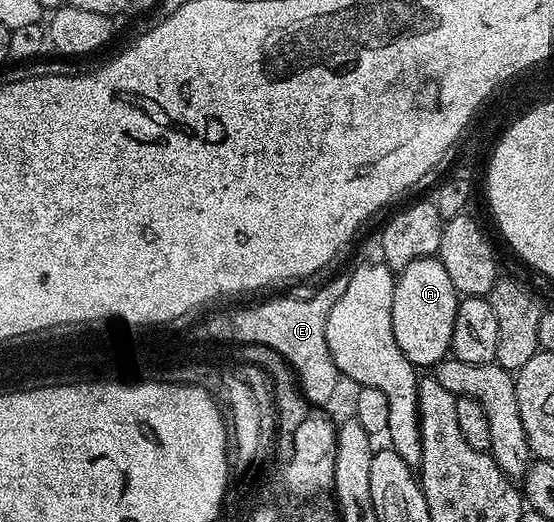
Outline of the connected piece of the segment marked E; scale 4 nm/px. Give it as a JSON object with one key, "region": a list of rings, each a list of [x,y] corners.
{"region":[[[341,274],[333,277],[324,288],[317,289],[308,300],[283,296],[280,300],[267,300],[252,308],[243,308],[232,315],[234,339],[243,344],[260,344],[263,348],[272,348],[277,355],[284,356],[299,375],[304,398],[311,404],[327,404],[334,398],[341,377],[325,342],[325,322],[337,298],[345,294],[346,285],[347,276]]]}

